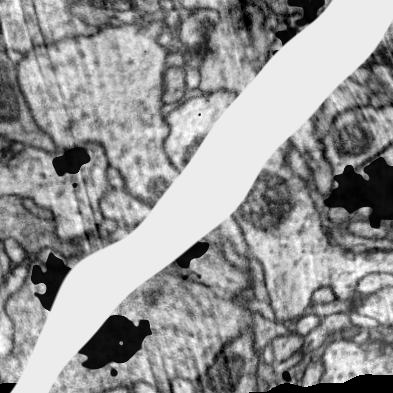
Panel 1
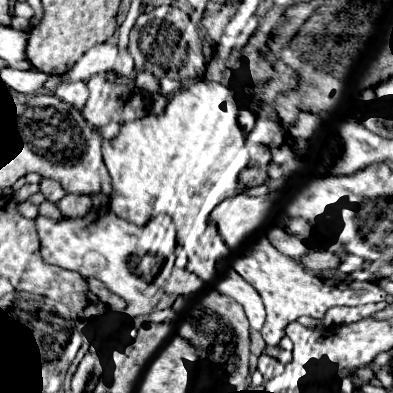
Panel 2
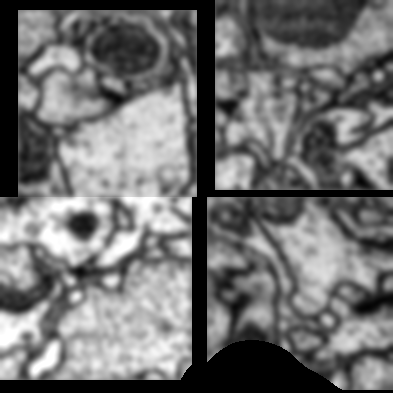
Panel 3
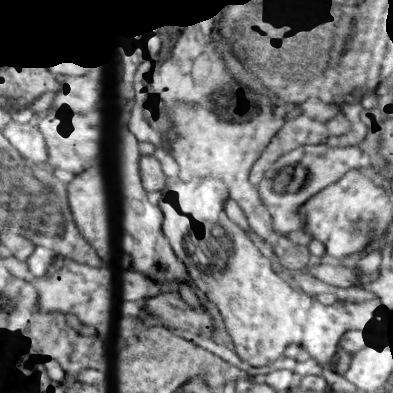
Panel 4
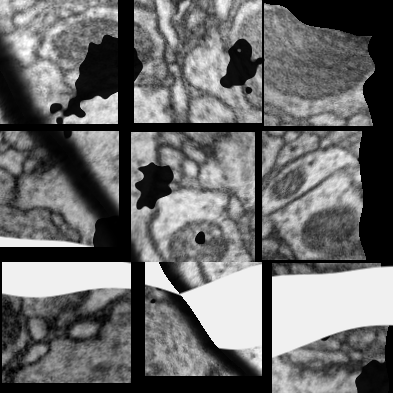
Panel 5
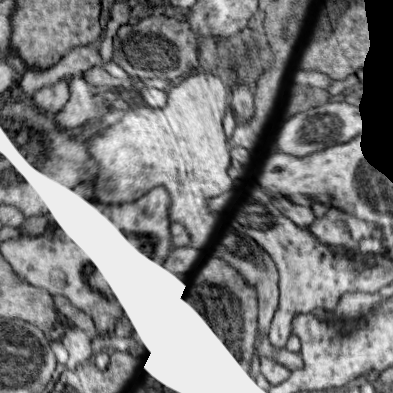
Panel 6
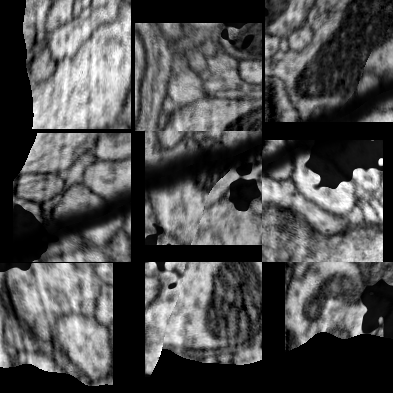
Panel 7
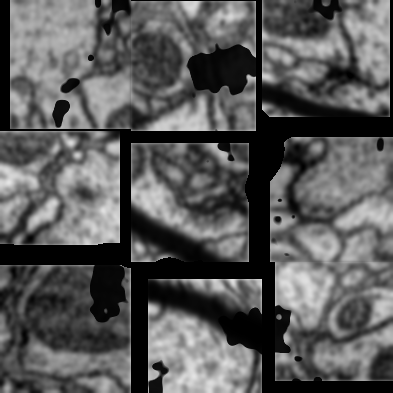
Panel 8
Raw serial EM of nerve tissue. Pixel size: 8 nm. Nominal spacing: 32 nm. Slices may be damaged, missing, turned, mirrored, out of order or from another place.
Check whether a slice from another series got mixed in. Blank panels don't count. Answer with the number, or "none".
7

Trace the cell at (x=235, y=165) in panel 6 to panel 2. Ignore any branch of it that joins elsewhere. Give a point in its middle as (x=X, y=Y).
(x=255, y=174)

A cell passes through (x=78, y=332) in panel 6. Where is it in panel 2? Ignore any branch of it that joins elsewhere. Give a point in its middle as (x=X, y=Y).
(x=105, y=249)

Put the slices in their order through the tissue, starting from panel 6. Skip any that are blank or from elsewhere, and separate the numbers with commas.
6, 2, 8, 3, 5, 1, 4

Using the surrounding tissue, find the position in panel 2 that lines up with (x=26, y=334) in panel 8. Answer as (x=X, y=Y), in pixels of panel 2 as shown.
(x=303, y=69)

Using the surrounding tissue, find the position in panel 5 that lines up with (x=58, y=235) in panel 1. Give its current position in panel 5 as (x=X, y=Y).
(x=92, y=307)

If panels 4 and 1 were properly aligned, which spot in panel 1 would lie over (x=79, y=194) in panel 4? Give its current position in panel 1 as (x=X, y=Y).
(x=28, y=77)

